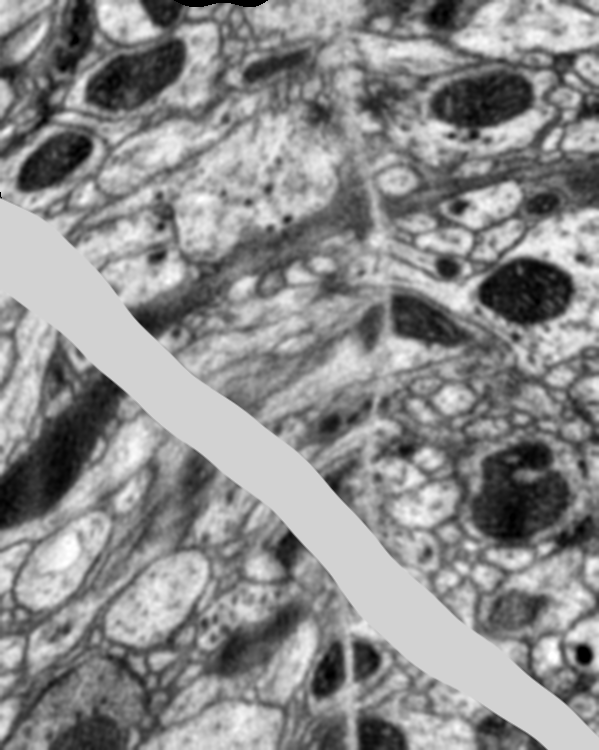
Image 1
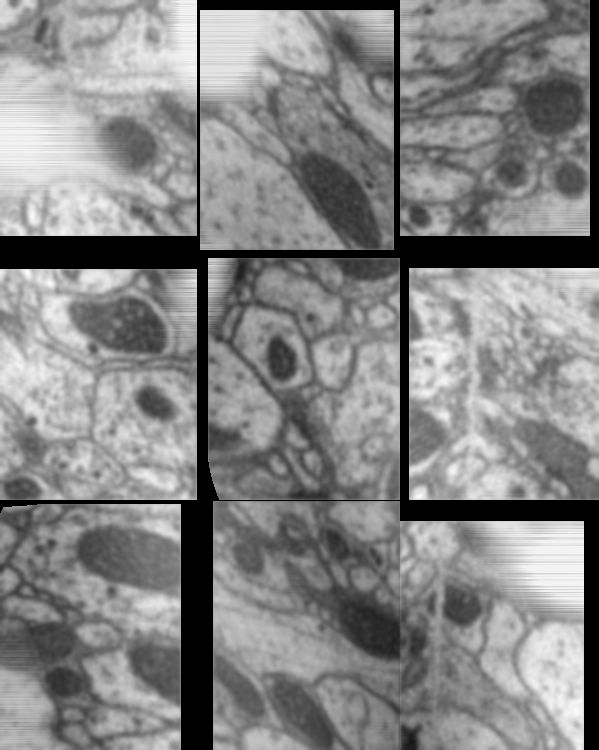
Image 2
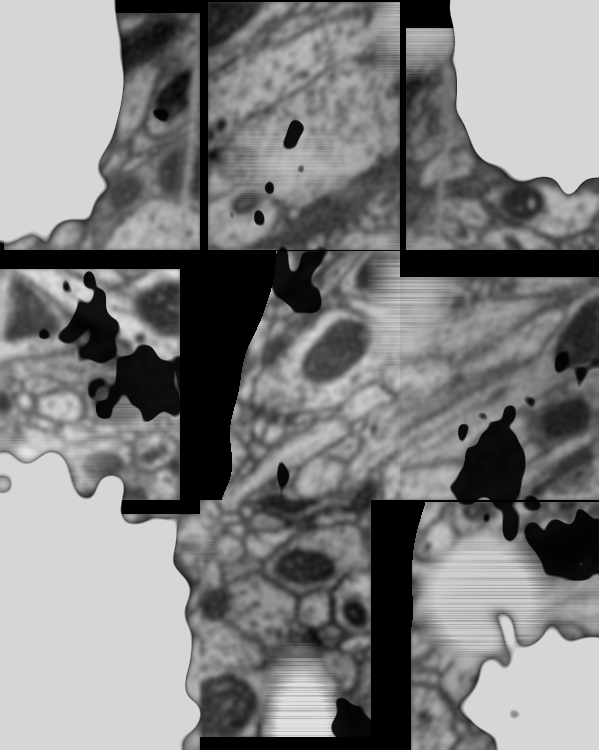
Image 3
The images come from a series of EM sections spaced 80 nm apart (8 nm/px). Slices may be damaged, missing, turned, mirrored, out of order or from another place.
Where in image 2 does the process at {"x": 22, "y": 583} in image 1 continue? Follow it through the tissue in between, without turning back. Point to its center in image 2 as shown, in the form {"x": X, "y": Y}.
{"x": 373, "y": 729}

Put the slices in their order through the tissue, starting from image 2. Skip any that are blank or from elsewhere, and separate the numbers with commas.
2, 3, 1

